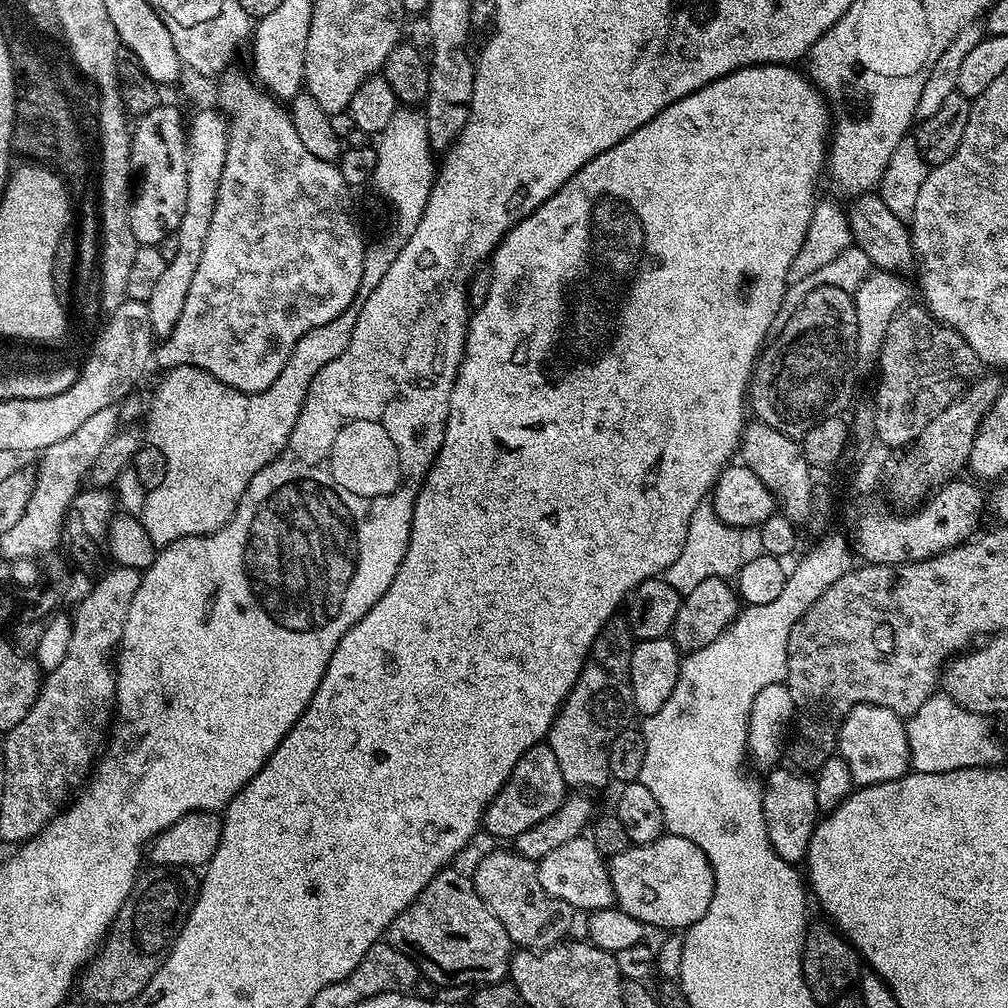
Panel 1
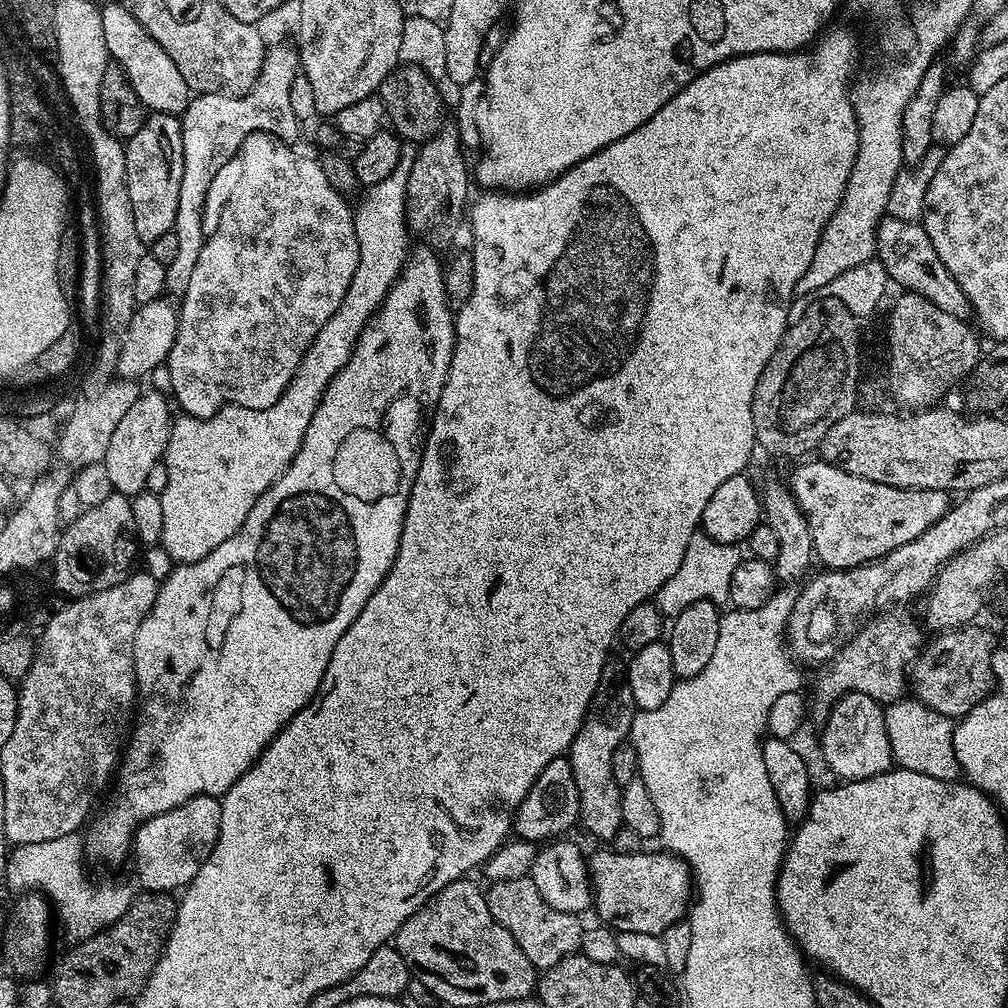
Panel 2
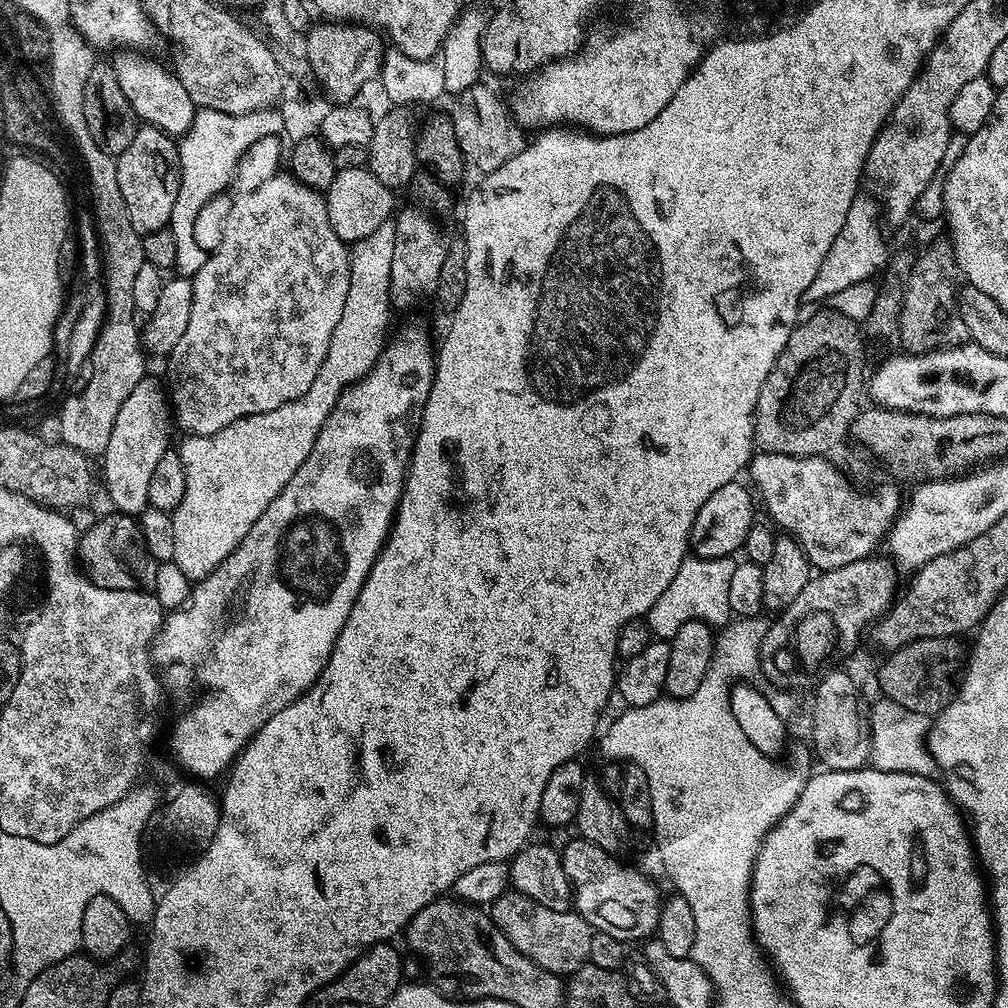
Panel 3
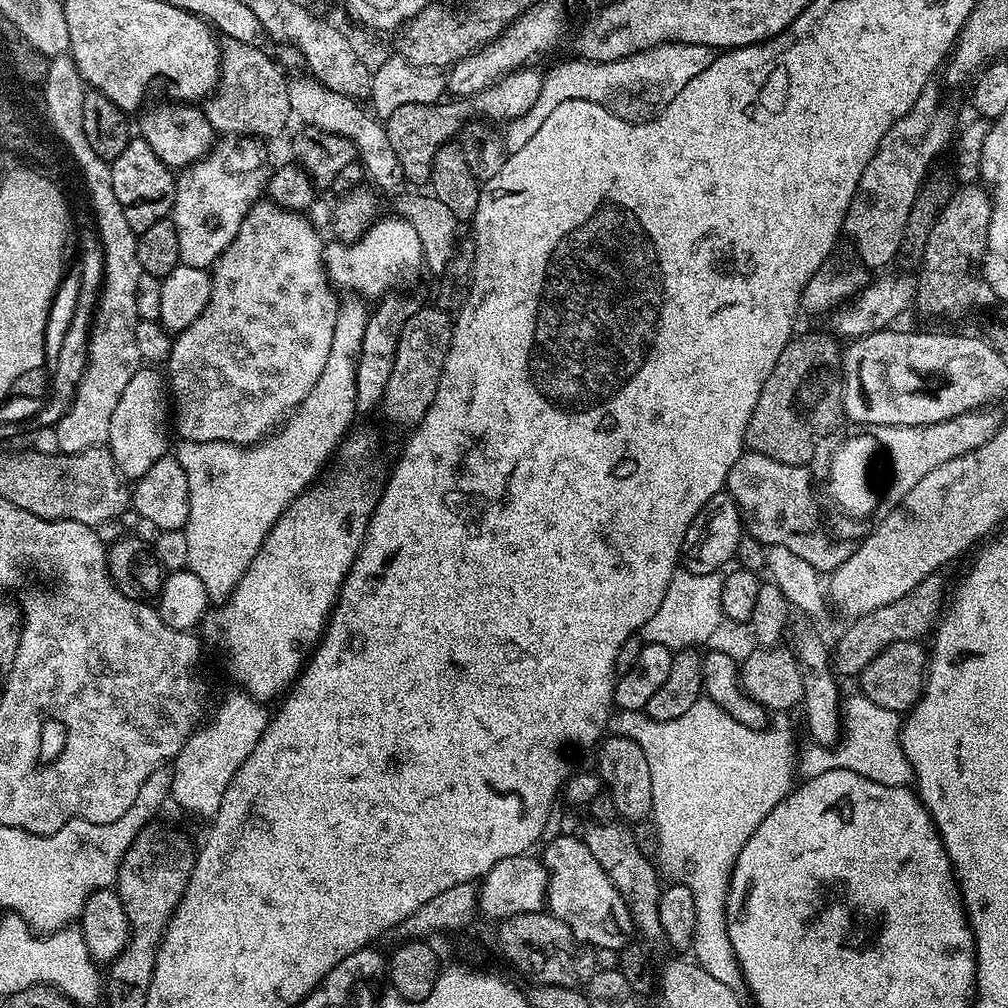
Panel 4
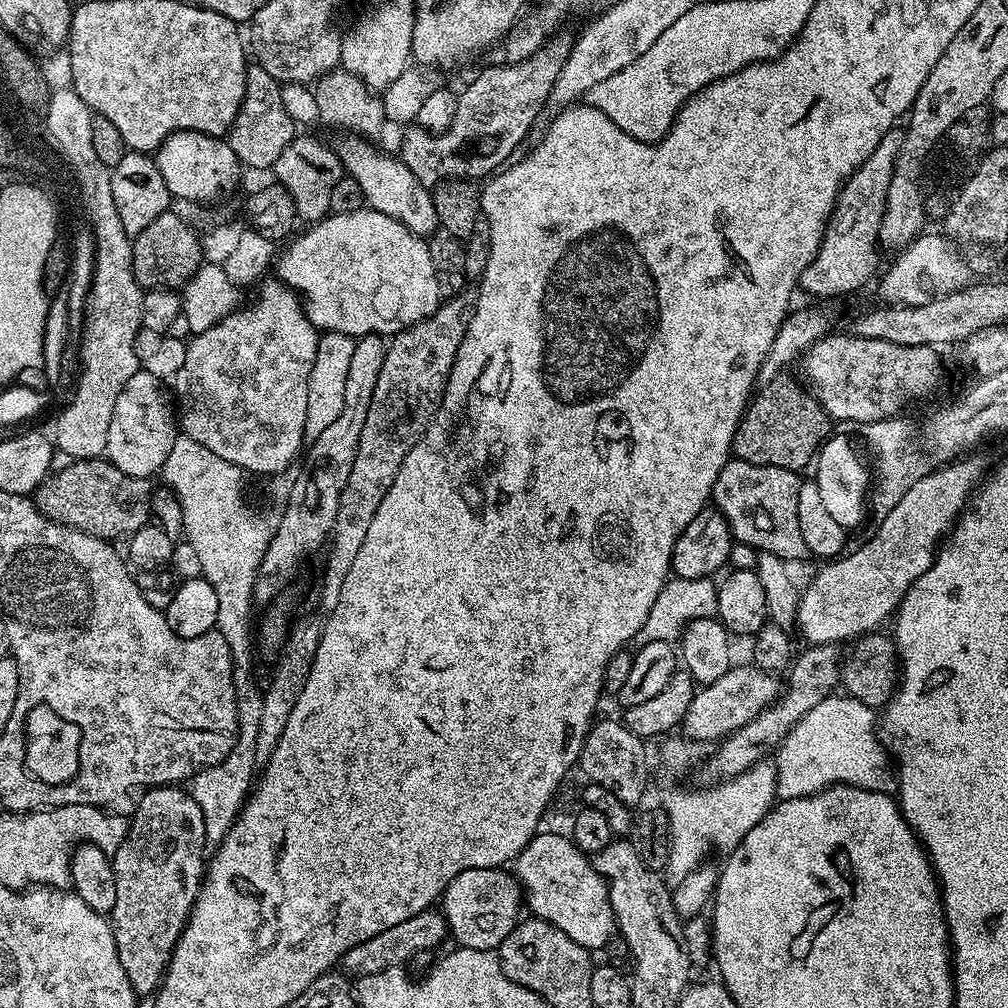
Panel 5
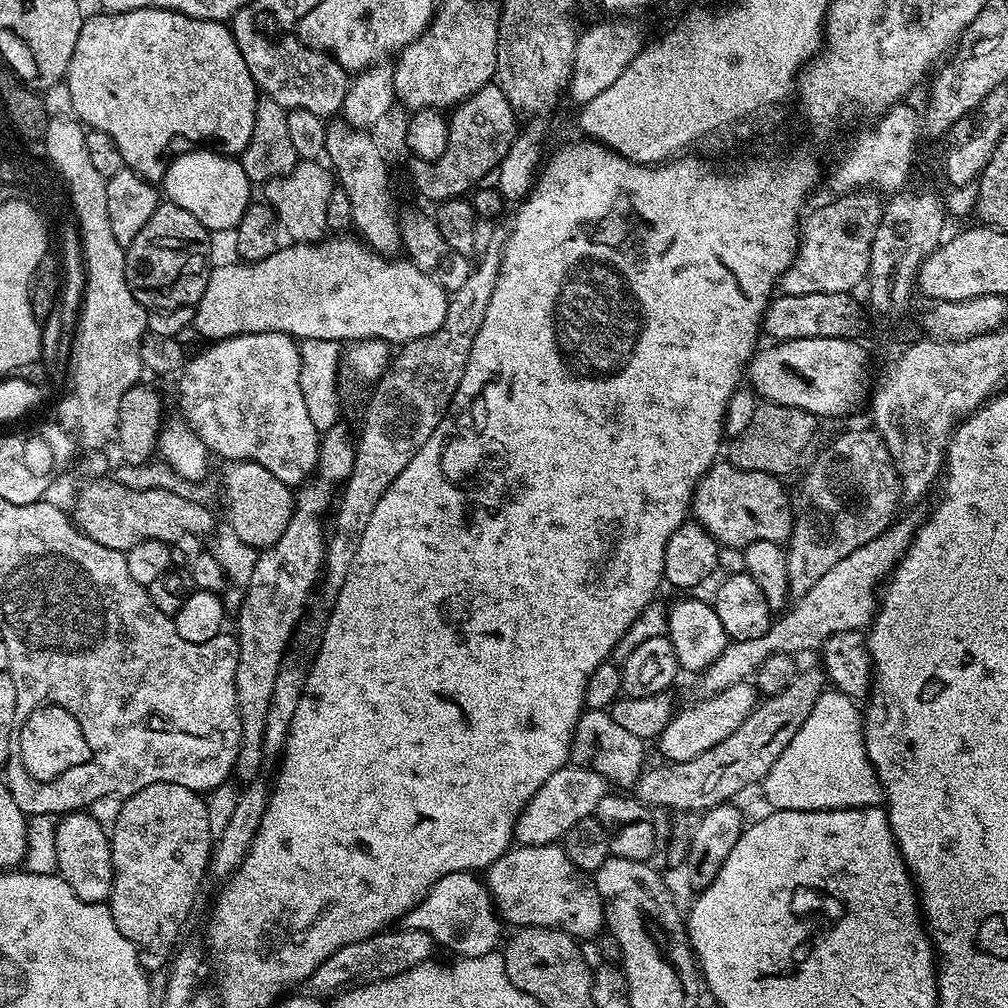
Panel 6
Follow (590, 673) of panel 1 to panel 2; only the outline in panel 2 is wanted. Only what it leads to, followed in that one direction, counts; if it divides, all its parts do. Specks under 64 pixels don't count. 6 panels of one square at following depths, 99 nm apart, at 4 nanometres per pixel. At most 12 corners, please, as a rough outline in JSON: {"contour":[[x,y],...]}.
{"contour":[[623,663],[602,670],[566,753],[579,823],[612,842],[622,784],[612,759],[638,709]]}

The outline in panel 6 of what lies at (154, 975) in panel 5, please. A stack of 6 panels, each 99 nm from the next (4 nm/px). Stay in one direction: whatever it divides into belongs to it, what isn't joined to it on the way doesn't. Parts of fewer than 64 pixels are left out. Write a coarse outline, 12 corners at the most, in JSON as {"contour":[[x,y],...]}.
{"contour":[[205,797],[121,803],[112,917],[144,971],[169,963],[214,837]]}

